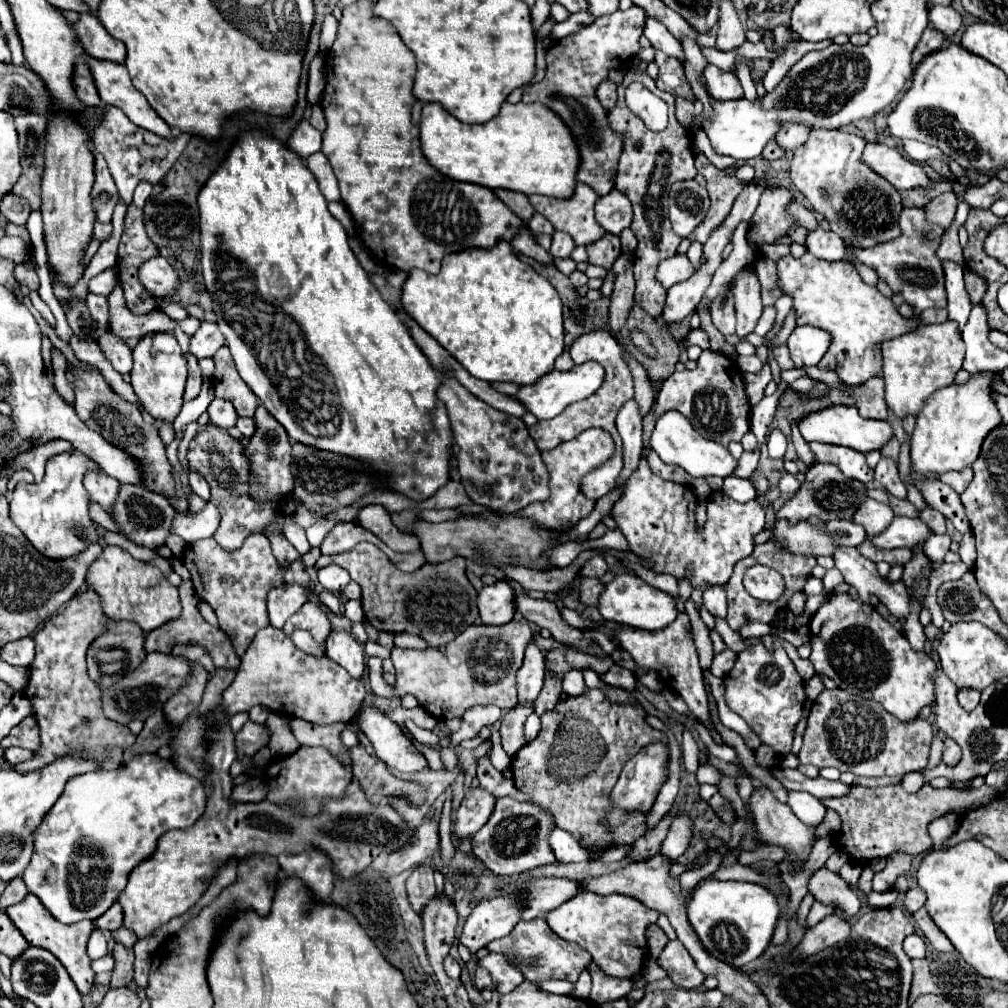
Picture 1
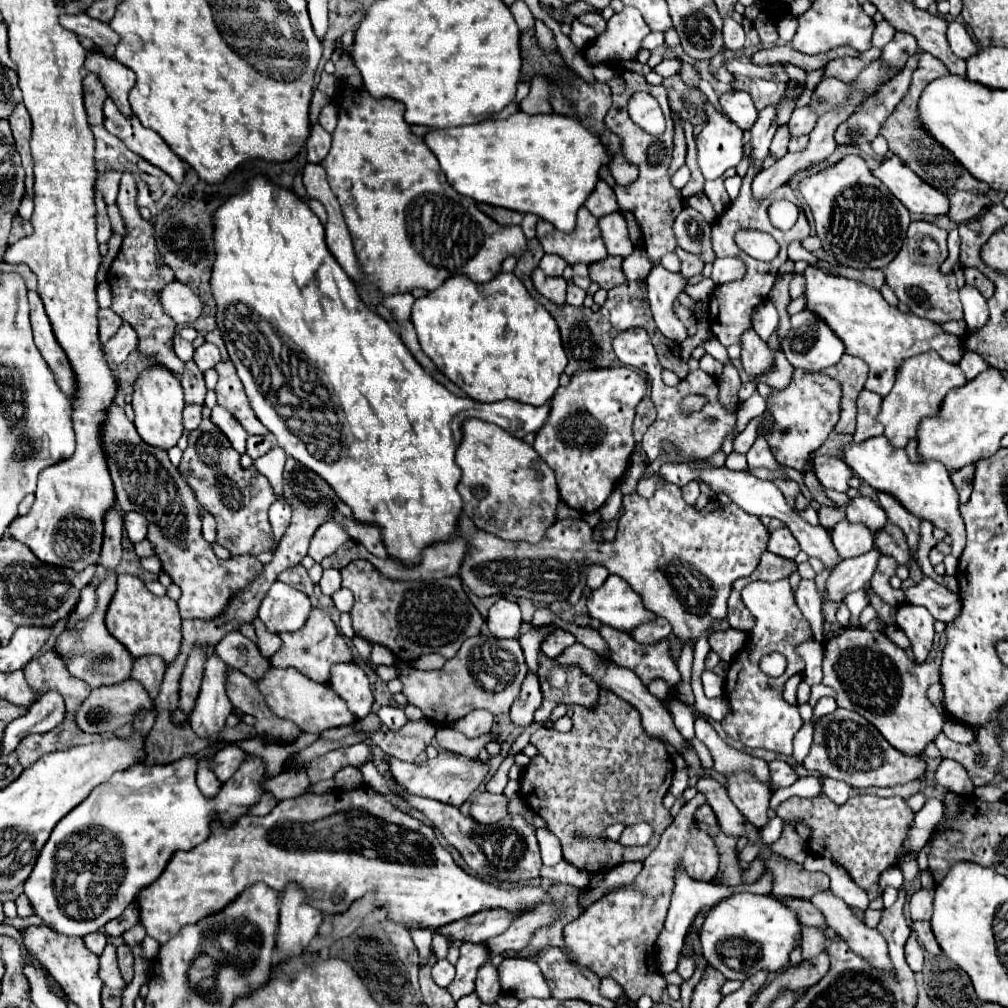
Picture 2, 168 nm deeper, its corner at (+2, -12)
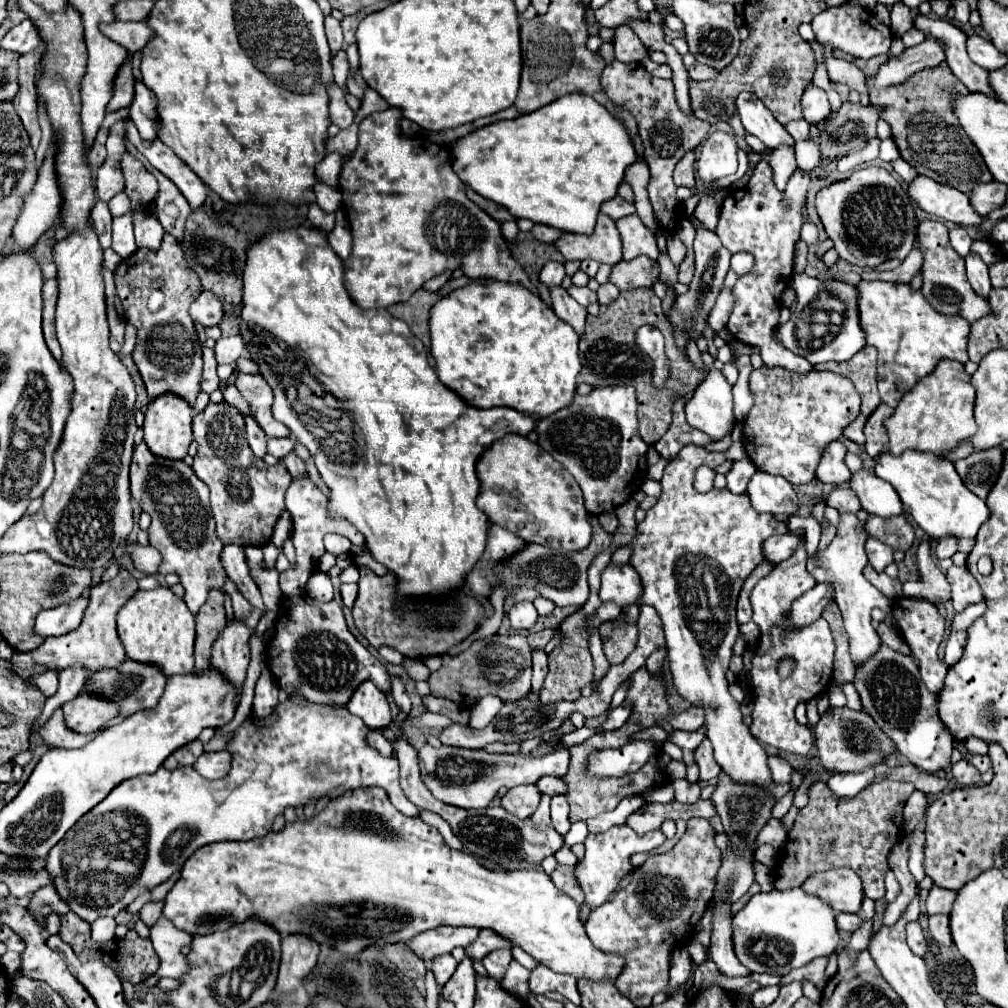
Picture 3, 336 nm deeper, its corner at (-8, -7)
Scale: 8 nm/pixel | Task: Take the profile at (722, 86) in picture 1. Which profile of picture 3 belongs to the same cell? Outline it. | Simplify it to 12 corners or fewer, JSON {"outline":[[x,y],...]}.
{"outline":[[740,93],[744,129],[768,149],[794,147],[792,135],[760,99]]}

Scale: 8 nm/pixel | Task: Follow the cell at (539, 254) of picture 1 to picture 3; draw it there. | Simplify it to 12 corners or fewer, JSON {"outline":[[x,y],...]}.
{"outline":[[564,287],[552,291],[552,311],[584,335],[586,309]]}

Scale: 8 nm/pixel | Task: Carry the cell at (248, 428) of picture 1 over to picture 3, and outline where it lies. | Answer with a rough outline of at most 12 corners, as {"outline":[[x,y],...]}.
{"outline":[[268,439],[268,453],[282,459],[294,449],[294,441]]}

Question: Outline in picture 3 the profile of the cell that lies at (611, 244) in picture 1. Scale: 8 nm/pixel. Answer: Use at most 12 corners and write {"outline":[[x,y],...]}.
{"outline":[[648,257],[620,261],[610,281],[620,289],[652,287],[660,265]]}

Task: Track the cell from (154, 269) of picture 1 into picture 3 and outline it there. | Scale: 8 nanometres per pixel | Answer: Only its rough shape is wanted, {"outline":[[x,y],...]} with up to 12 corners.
{"outline":[[202,291],[192,303],[196,323],[214,327],[222,321],[220,299]]}

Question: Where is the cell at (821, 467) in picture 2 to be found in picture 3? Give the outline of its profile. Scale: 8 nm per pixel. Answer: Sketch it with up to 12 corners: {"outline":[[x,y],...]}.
{"outline":[[832,441],[818,463],[816,479],[844,485],[850,471],[846,447]]}

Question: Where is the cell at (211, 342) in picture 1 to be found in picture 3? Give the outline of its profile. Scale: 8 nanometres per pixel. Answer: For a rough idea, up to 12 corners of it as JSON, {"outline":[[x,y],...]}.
{"outline":[[240,335],[216,341],[218,363],[236,363],[246,343]]}

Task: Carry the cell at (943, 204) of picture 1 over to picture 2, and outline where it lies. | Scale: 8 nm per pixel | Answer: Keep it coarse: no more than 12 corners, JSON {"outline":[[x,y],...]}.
{"outline":[[970,192],[950,196],[948,220],[962,224],[990,200]]}

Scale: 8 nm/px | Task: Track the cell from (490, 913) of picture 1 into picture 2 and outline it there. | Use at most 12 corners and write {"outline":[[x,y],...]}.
{"outline":[[464,942],[456,978],[448,986],[454,1000],[474,992],[476,972],[490,960],[484,942]]}

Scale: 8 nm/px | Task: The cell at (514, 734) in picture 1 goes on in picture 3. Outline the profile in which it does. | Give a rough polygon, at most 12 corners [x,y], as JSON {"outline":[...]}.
{"outline":[[544,651],[532,653],[532,691],[538,693],[548,673]]}

